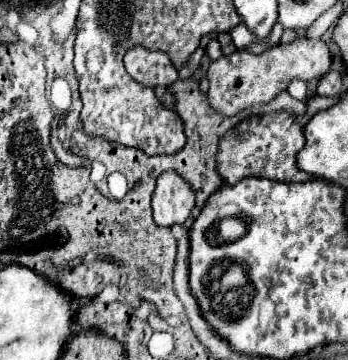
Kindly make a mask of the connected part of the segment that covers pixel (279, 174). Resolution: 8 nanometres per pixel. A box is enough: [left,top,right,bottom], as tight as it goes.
[216,112,312,184]

